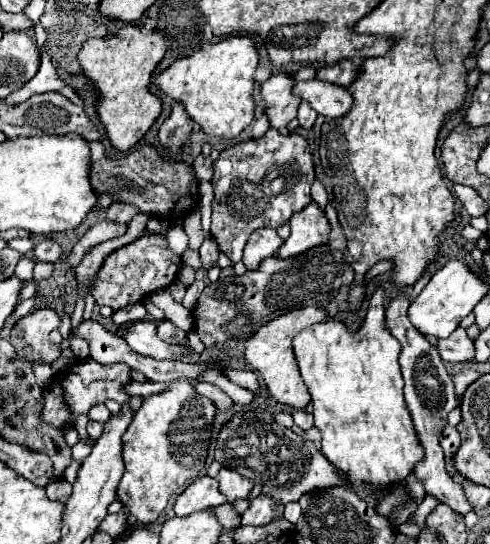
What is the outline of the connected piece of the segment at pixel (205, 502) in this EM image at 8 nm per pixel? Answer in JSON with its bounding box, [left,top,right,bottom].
[174,476,226,516]

